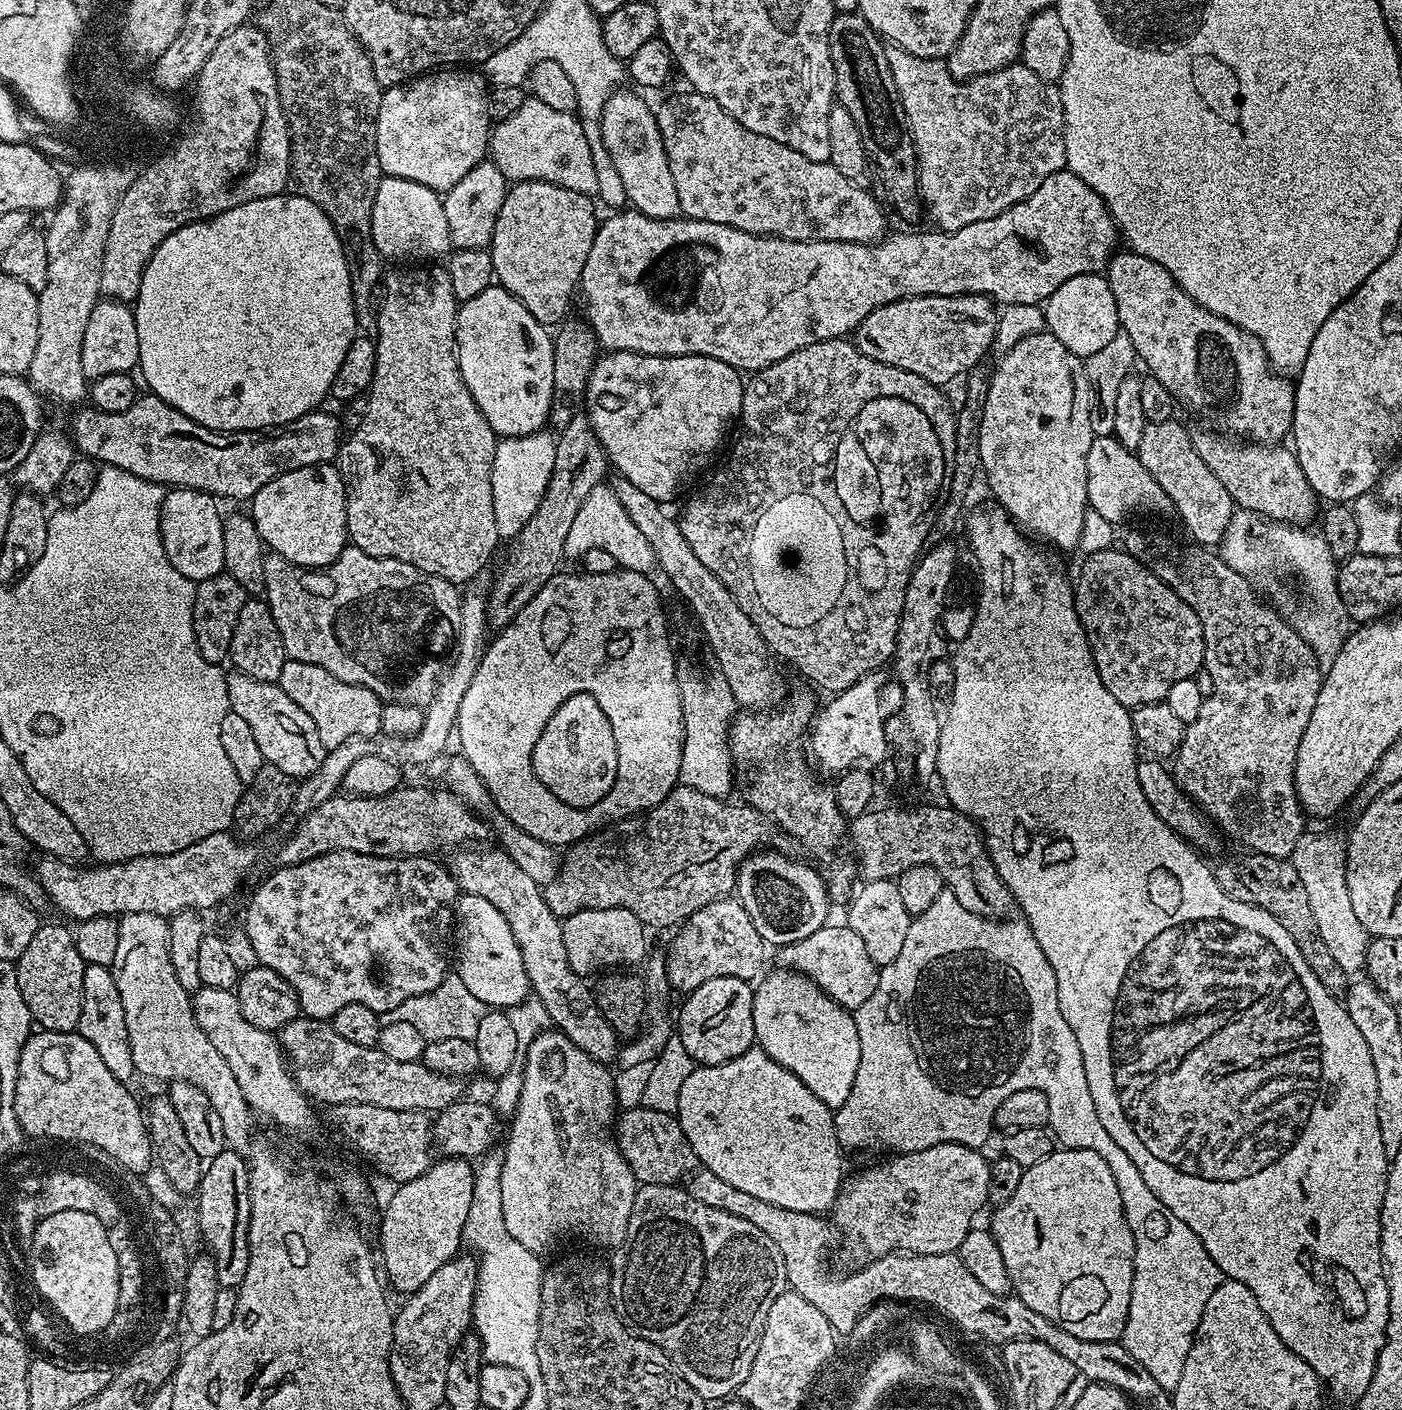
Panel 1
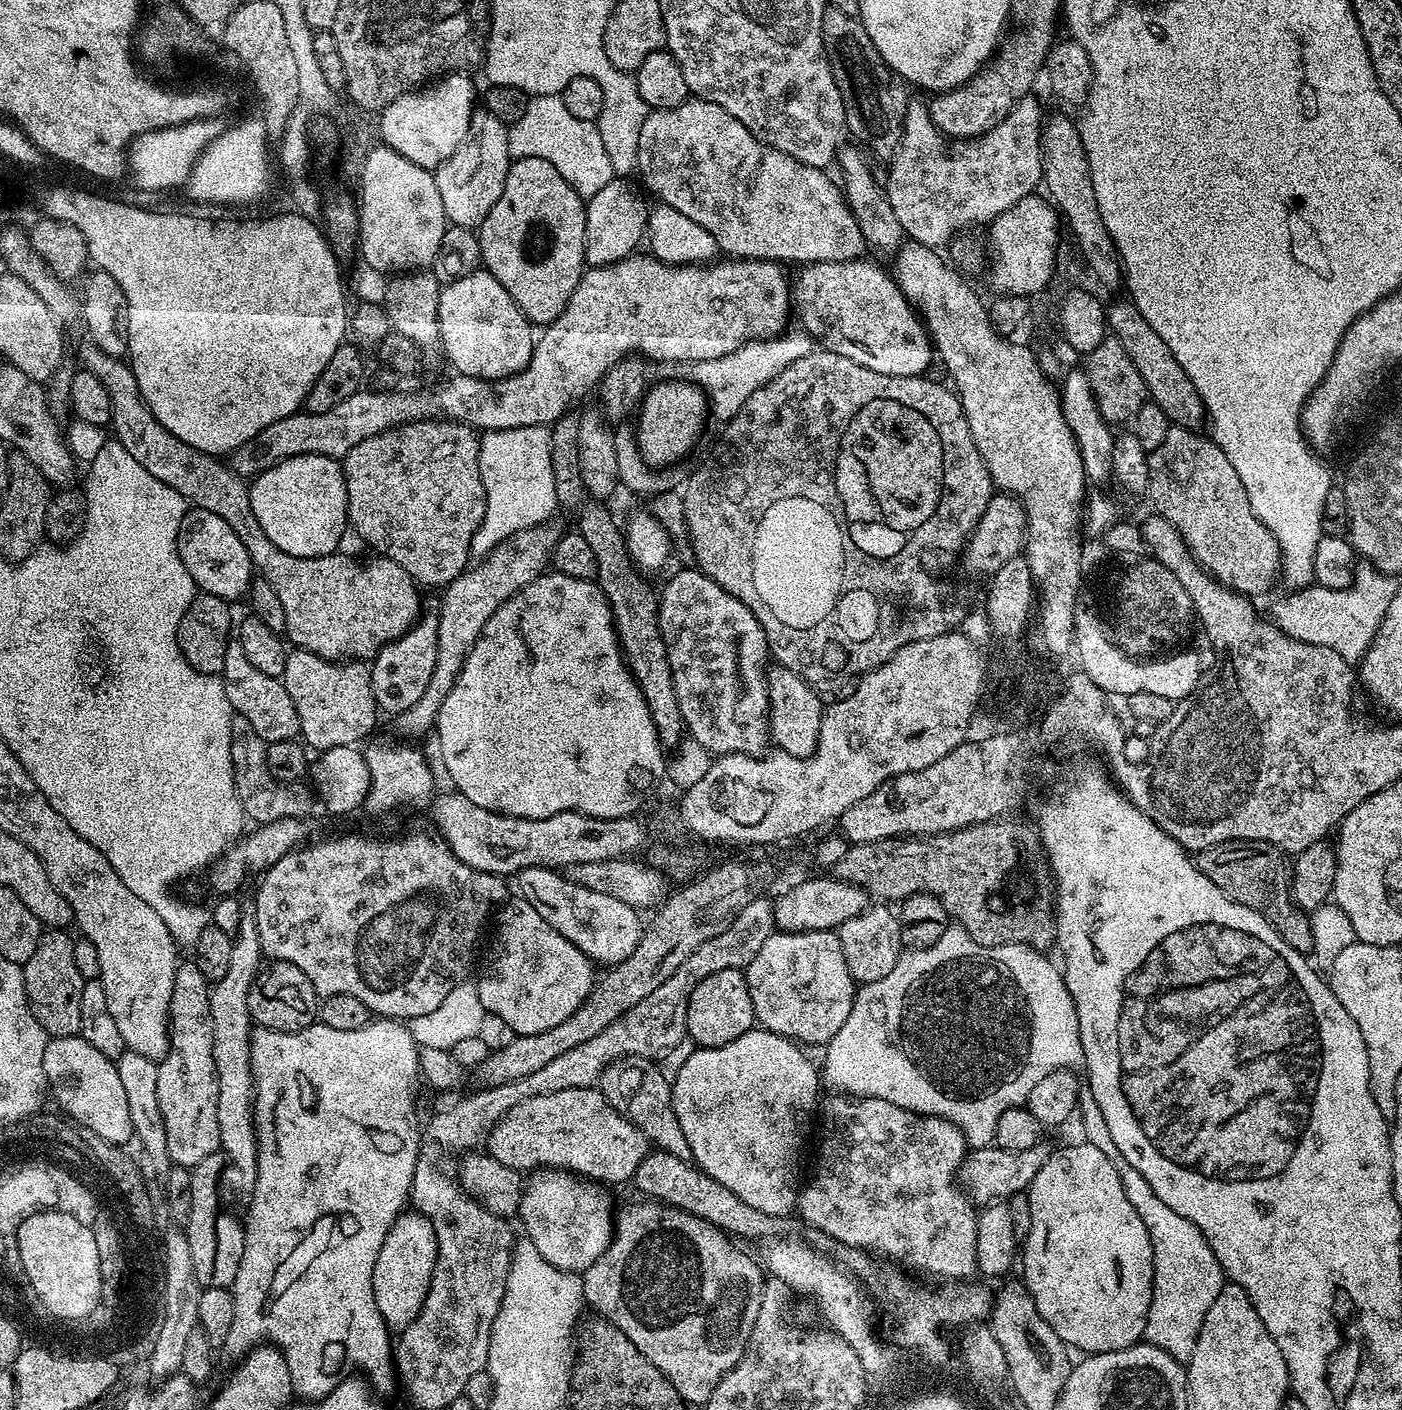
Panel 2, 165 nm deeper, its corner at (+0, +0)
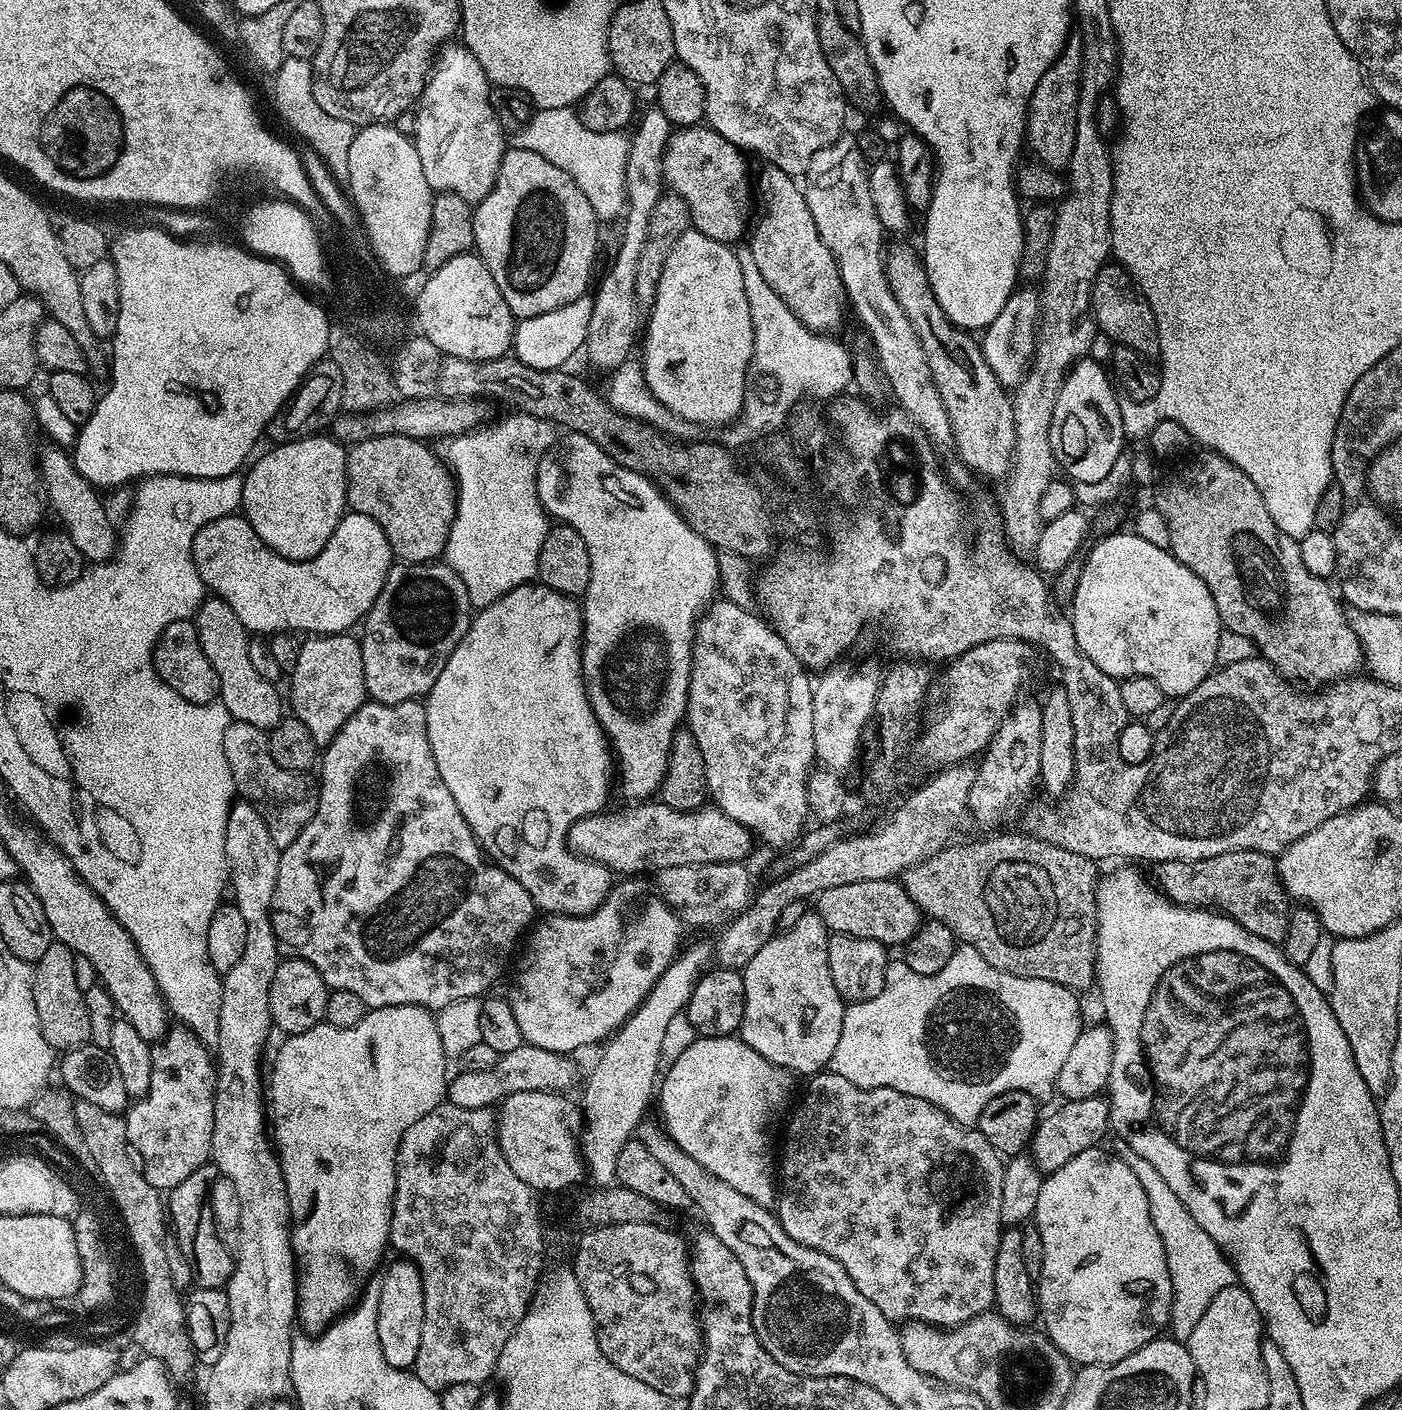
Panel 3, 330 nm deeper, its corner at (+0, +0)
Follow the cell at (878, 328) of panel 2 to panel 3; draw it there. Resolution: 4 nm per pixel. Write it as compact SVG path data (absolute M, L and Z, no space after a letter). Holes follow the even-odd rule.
M764 166L760 172L760 204L764 213L755 217L747 237L746 246L754 254L754 262L766 283L790 306L792 311L811 332L821 334L835 333L840 324L840 300L842 304L842 289L838 266L834 262L834 254L826 248L826 242L818 234L818 226L814 226L814 217L806 206L804 189L798 183L797 177L786 174L786 170L778 170L771 166Z

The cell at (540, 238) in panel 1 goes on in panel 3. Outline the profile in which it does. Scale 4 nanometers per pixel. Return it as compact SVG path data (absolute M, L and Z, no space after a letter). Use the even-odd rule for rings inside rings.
M509 147L498 166L490 194L475 205L472 221L475 255L490 270L513 317L525 320L538 314L550 314L550 310L573 304L579 296L589 291L593 283L592 267L596 264L596 251L600 248L601 221L596 219L594 206L586 202L586 194L578 190L574 178L570 178L566 170L558 170L554 162L546 162L542 154Z

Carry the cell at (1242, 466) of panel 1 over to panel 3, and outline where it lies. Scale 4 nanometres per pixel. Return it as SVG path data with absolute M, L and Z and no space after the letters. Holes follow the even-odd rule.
M1109 262L1098 270L1092 287L1092 319L1096 321L1097 329L1107 336L1113 345L1121 344L1133 348L1145 358L1159 357L1156 316L1150 310L1150 302L1146 302L1146 298L1136 287L1136 281L1122 265Z

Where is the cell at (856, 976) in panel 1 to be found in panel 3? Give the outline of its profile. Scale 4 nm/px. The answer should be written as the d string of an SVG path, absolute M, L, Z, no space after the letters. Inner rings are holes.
M809 910L790 929L773 934L766 946L762 946L762 950L758 950L758 954L754 954L754 958L750 958L750 962L742 970L746 1002L738 1033L739 1039L744 1040L750 1050L758 1050L758 1054L762 1054L776 1067L787 1068L789 1073L797 1077L800 1075L804 1076L803 1078L811 1078L816 1073L825 1071L832 1063L838 1038L842 1038L846 1002L838 994L834 978L830 978L829 935L828 927L822 922L820 913Z

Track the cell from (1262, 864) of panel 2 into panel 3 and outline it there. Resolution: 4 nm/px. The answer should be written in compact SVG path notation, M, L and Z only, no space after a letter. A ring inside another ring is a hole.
M1240 848L1236 852L1223 852L1201 860L1162 860L1153 868L1156 869L1153 870L1151 879L1155 887L1172 903L1190 908L1215 909L1221 916L1229 916L1231 920L1250 930L1250 934L1271 944L1283 945L1284 938L1288 935L1290 897L1280 883L1277 861L1269 853Z

